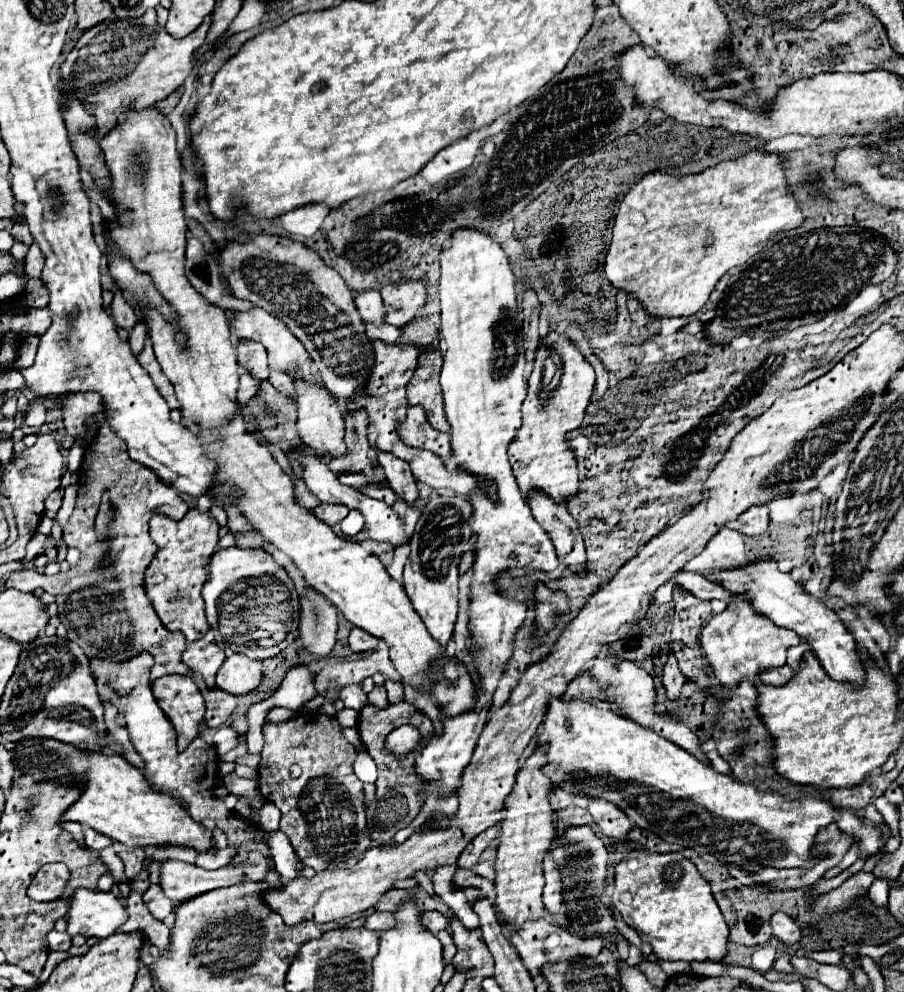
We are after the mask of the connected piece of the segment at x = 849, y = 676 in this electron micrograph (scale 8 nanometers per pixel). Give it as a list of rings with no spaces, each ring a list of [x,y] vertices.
[[[757,561],[751,563],[745,569],[729,569],[729,571],[707,571],[707,579],[721,583],[731,593],[747,593],[751,605],[757,613],[767,615],[771,621],[775,621],[781,627],[793,629],[801,639],[805,639],[811,647],[817,659],[821,661],[823,669],[835,679],[835,681],[851,681],[861,683],[863,681],[863,665],[855,651],[855,639],[849,633],[849,629],[843,625],[843,621],[835,615],[833,609],[825,607],[819,599],[807,595],[799,581],[791,579],[789,573],[781,573],[773,561]]]

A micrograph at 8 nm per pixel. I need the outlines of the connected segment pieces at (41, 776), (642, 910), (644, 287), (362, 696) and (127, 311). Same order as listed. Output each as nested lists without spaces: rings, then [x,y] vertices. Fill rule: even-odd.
[[[23,739],[21,743],[13,743],[15,765],[19,767],[21,775],[31,777],[35,783],[77,783],[81,787],[81,795],[77,803],[73,803],[65,813],[65,821],[77,821],[81,825],[89,825],[91,829],[111,837],[113,841],[121,841],[127,847],[157,847],[157,845],[187,845],[197,851],[213,849],[211,831],[205,829],[201,823],[193,821],[191,815],[169,795],[157,793],[145,781],[141,769],[129,765],[121,755],[103,755],[101,751],[91,749],[77,749],[75,745],[67,745],[61,741],[51,739]]]
[[[637,853],[623,859],[615,867],[615,893],[613,907],[621,919],[639,933],[643,941],[653,947],[653,953],[663,961],[721,961],[727,953],[727,923],[713,899],[709,883],[697,871],[697,867],[681,853]]]
[[[751,151],[731,161],[721,161],[695,175],[675,177],[665,171],[647,173],[621,201],[613,225],[613,239],[605,259],[605,275],[615,287],[629,285],[655,317],[681,317],[697,313],[709,299],[715,283],[735,265],[743,265],[779,233],[801,227],[803,211],[789,191],[785,165],[779,153]],[[707,235],[713,235],[707,243]]]
[[[353,684],[342,688],[339,697],[344,702],[345,707],[352,708],[358,712],[368,704],[367,695],[360,685]]]
[[[115,291],[113,303],[111,303],[111,317],[115,321],[115,325],[119,325],[121,329],[125,329],[127,333],[131,333],[131,329],[137,325],[137,315],[131,307],[125,307],[125,299],[119,291]]]

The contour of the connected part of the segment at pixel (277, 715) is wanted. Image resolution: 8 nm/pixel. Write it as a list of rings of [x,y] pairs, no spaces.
[[[273,707],[267,713],[267,721],[269,723],[285,723],[285,721],[289,721],[293,717],[295,717],[295,713],[289,711],[289,709],[285,709],[285,707]]]

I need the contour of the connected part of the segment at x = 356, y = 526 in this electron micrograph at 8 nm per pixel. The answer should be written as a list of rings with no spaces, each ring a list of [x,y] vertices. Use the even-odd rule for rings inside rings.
[[[356,509],[350,510],[346,518],[339,523],[341,531],[351,537],[357,535],[363,529],[364,524],[363,515]]]

